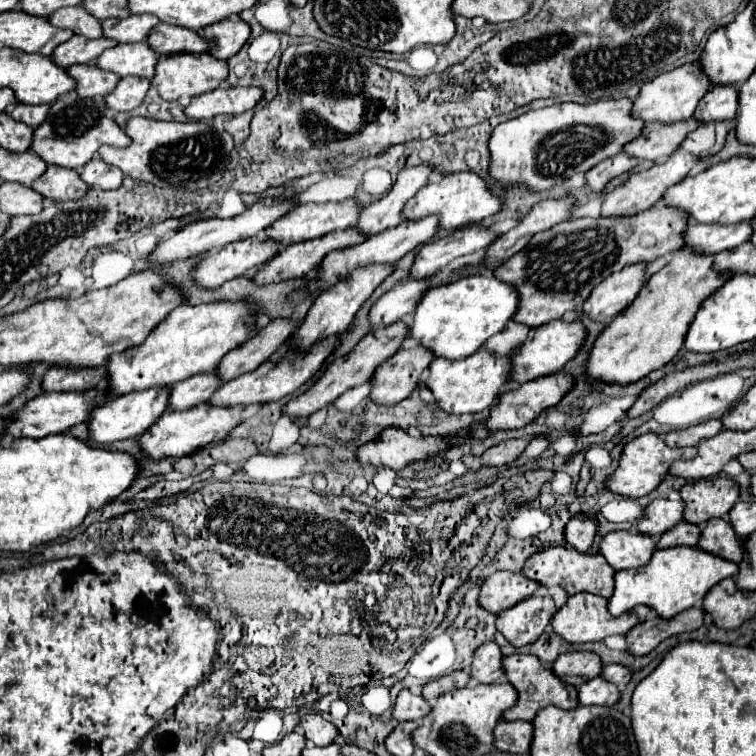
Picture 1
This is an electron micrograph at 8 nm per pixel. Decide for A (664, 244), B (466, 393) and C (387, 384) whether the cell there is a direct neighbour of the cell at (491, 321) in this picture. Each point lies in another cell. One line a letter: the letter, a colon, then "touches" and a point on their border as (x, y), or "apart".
A: touches (515, 290)
B: touches (455, 359)
C: touches (426, 348)

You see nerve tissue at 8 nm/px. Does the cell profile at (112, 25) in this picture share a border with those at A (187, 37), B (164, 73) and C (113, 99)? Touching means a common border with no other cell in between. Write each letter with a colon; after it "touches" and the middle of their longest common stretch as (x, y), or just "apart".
A: touches (151, 30)
B: apart
C: apart

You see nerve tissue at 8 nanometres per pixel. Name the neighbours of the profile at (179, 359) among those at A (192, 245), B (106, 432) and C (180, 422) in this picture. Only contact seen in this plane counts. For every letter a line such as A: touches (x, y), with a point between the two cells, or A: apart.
A: apart
B: touches (136, 391)
C: apart

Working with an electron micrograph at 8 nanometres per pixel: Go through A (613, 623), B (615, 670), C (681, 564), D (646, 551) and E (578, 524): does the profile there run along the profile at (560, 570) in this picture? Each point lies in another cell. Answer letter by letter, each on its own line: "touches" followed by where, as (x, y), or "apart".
A: touches (590, 592)
B: apart
C: touches (614, 585)
D: touches (607, 560)
E: touches (576, 548)

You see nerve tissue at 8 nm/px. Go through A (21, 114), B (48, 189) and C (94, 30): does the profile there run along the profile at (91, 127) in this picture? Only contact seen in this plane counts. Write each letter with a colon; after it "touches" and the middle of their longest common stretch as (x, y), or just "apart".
A: touches (45, 117)
B: touches (64, 166)
C: apart

